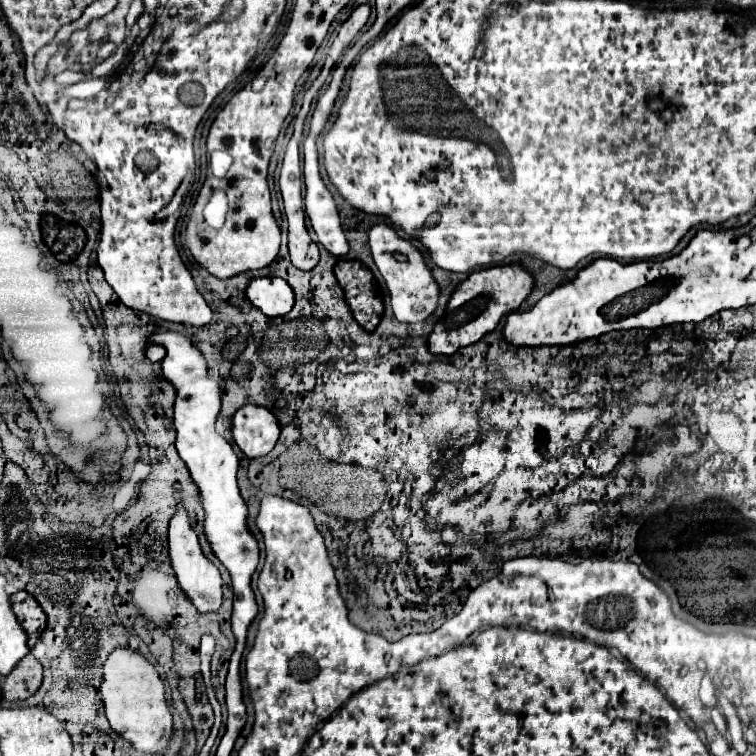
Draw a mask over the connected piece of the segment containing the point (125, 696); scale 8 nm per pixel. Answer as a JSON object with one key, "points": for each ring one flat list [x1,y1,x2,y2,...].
{"points":[[116,647,102,665,100,693,112,731,120,733,140,753,160,755,172,735,172,713,164,699,164,683,154,665,130,647]]}

